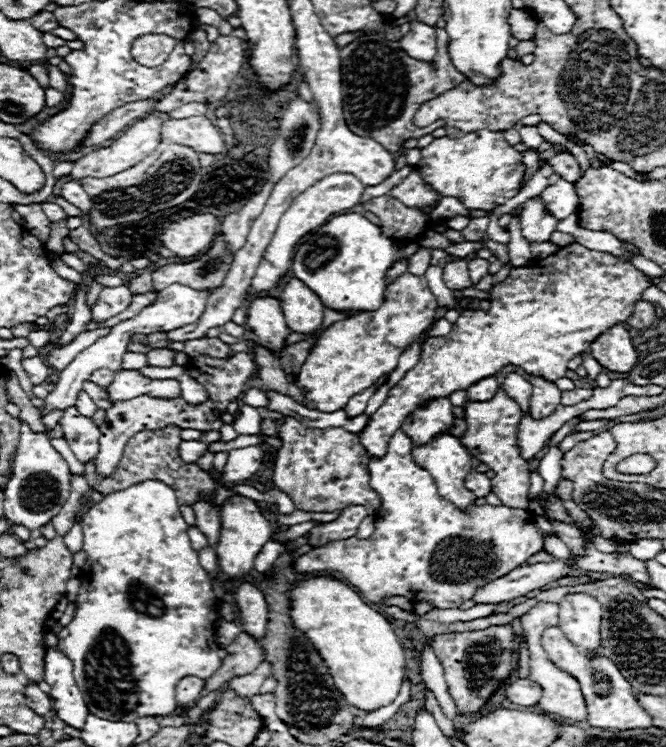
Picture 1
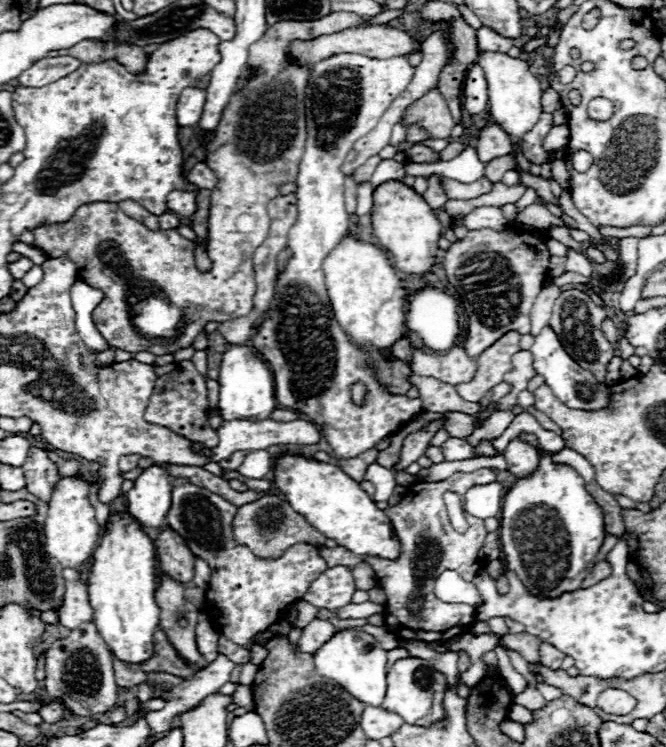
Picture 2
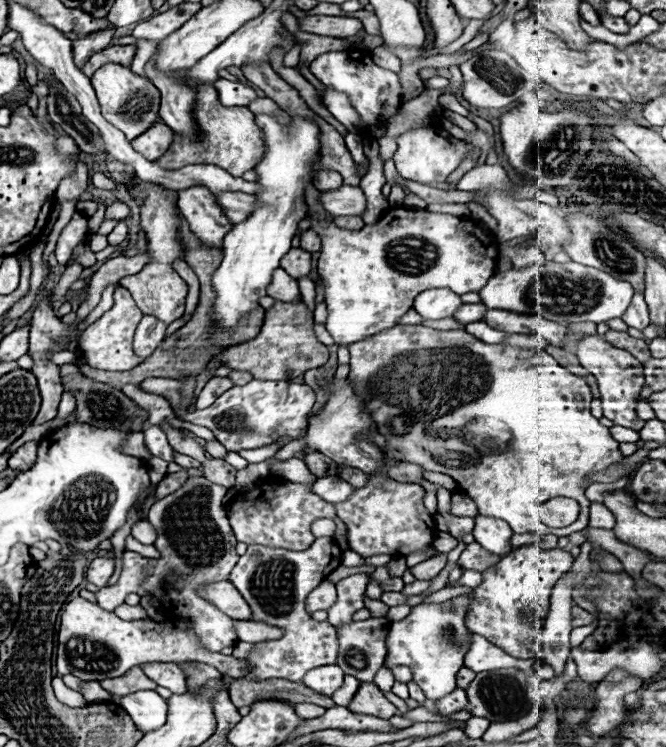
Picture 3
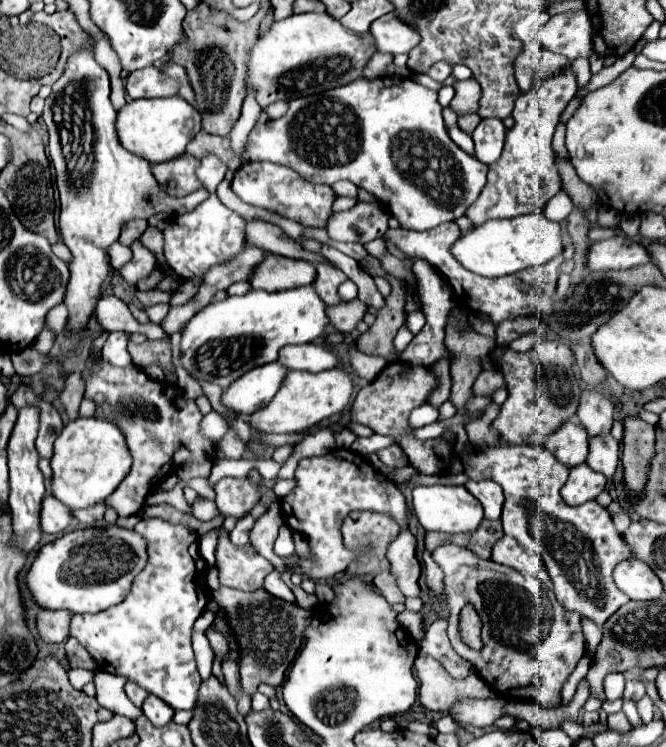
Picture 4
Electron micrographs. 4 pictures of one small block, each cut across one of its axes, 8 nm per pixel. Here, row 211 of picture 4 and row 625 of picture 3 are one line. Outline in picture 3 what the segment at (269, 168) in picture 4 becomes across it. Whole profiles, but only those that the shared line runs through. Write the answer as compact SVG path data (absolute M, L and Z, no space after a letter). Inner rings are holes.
M330 536L316 538L306 550L284 550L284 548L268 548L262 544L250 544L246 554L238 558L238 564L234 566L230 574L230 582L240 590L244 600L250 606L252 620L254 622L266 622L270 626L278 626L284 630L284 636L278 640L268 642L256 642L250 650L250 654L244 658L248 664L248 672L242 676L242 680L268 680L268 678L284 678L290 682L302 682L304 674L308 670L314 670L318 666L336 664L338 658L338 634L336 628L328 622L316 622L304 608L304 598L322 582L326 576L336 570L342 562L342 550Z

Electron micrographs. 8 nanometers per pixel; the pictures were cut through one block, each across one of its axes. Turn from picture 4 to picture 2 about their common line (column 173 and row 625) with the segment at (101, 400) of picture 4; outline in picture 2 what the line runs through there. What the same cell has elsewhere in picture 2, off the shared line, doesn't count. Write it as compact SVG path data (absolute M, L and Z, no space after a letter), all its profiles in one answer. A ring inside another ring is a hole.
M482 468L476 474L456 472L442 482L420 482L406 490L400 504L394 508L386 508L386 516L392 520L396 536L402 542L402 556L398 560L380 560L368 556L366 562L372 566L376 574L376 584L386 592L386 610L384 622L390 632L406 640L420 640L420 642L446 642L454 636L464 634L474 624L476 608L470 604L446 604L434 596L434 582L444 570L456 570L464 580L472 580L486 558L480 554L482 544L486 538L484 520L466 516L468 530L456 532L448 520L446 506L444 506L444 492L464 494L474 484L488 484L494 482L496 474L490 468Z

